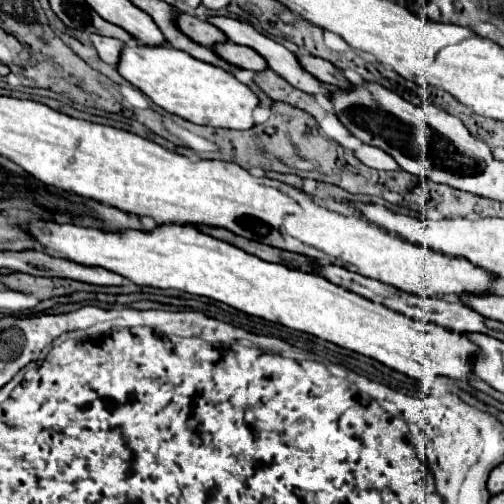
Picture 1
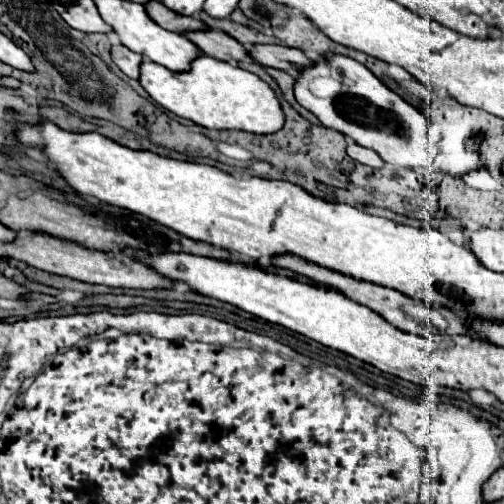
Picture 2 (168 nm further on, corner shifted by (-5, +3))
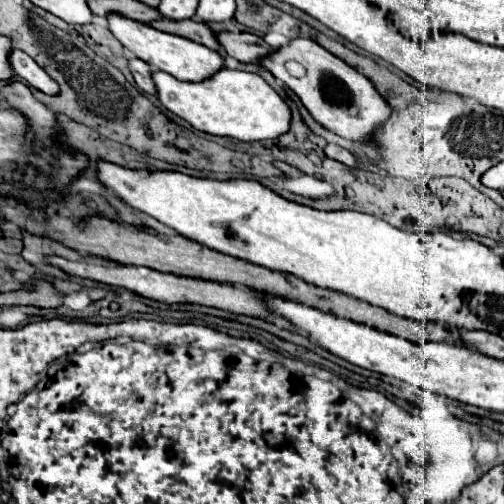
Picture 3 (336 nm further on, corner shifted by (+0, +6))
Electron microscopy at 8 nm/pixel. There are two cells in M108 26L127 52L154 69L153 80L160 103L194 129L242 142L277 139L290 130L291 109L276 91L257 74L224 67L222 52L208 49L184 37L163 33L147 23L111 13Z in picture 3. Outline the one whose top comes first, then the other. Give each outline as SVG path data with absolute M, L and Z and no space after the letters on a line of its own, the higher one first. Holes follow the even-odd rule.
M111 13L111 16L107 17L107 21L110 31L127 52L151 65L154 71L169 73L179 81L195 83L213 77L217 70L225 69L223 53L208 49L200 43L194 43L194 41L189 41L189 39L171 33L157 31L147 23L129 20L126 17L116 15L116 13Z
M225 68L217 70L213 77L195 83L179 81L169 73L154 71L153 80L157 88L157 97L165 109L187 121L195 130L248 143L268 143L269 140L277 139L290 130L290 107L255 70L247 73L247 71Z

